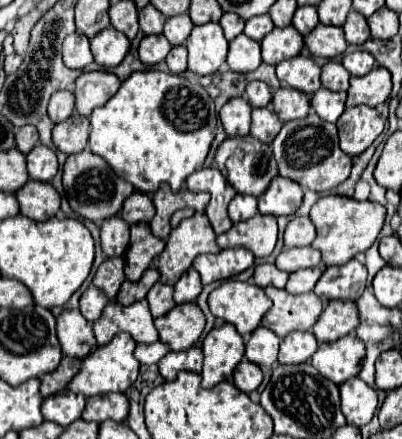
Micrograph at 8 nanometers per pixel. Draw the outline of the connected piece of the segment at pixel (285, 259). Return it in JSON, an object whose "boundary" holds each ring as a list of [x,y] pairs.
{"boundary":[[[284,248],[278,258],[276,258],[276,266],[288,274],[302,270],[302,268],[310,268],[310,266],[318,266],[320,264],[320,254],[314,248]]]}

